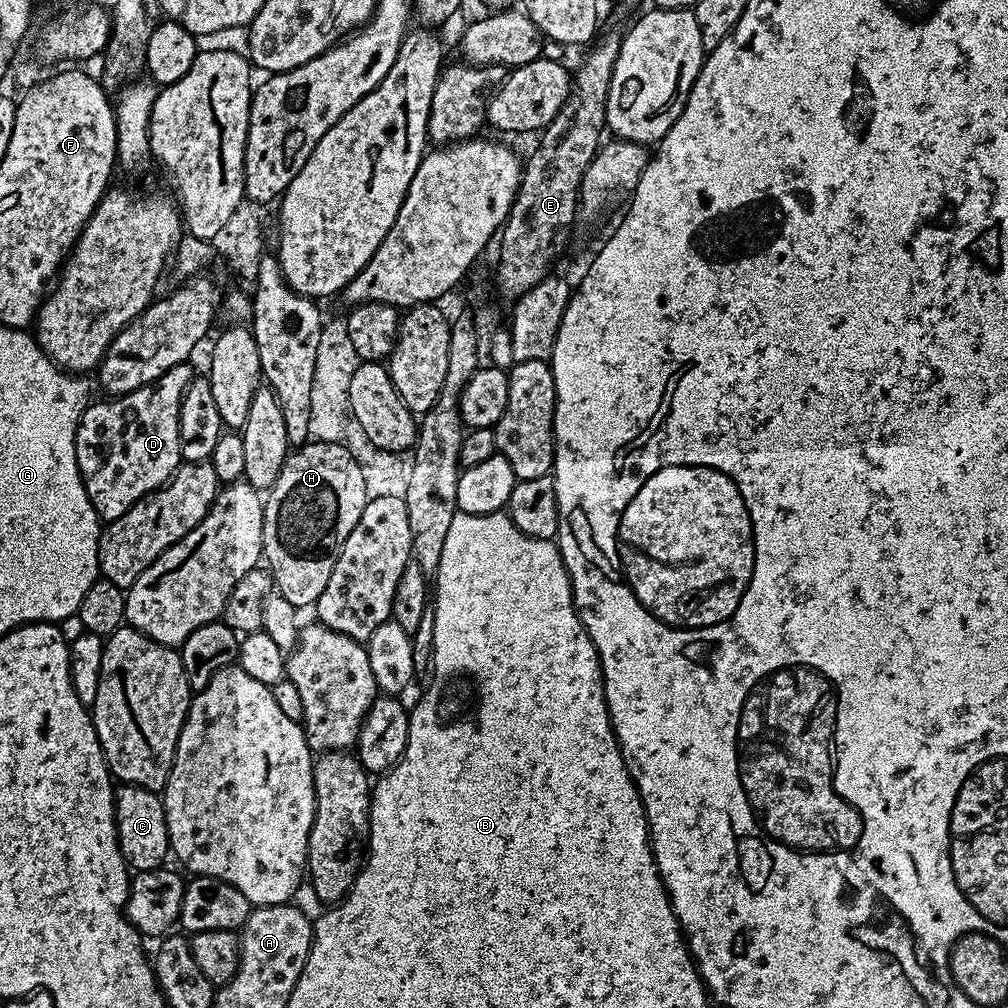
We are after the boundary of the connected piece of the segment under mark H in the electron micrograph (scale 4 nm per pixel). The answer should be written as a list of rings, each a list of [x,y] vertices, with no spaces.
[[[312,440],[289,451],[278,478],[267,489],[262,526],[262,560],[270,569],[275,591],[286,598],[286,602],[298,610],[311,609],[315,605],[322,590],[326,590],[326,582],[330,582],[330,570],[334,570],[334,562],[338,562],[338,554],[346,538],[350,538],[350,530],[358,526],[358,518],[362,518],[362,510],[366,510],[368,500],[362,466],[358,466],[350,450],[343,444]]]

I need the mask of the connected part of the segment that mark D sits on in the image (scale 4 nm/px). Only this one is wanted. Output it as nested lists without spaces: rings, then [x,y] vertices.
[[[185,362],[166,370],[162,378],[125,396],[89,403],[76,431],[76,461],[86,494],[101,521],[117,520],[130,506],[176,473],[182,461],[178,446],[178,414],[194,371]]]

